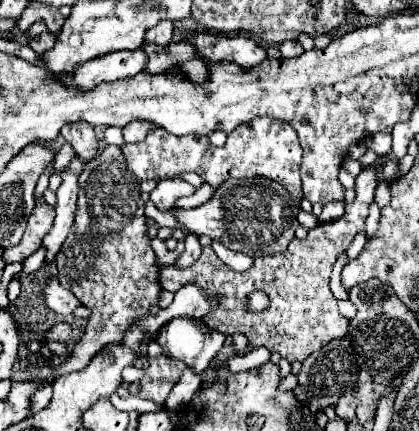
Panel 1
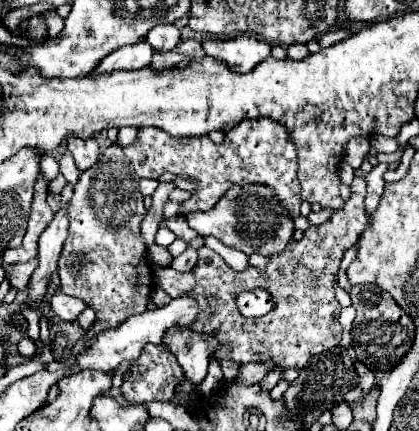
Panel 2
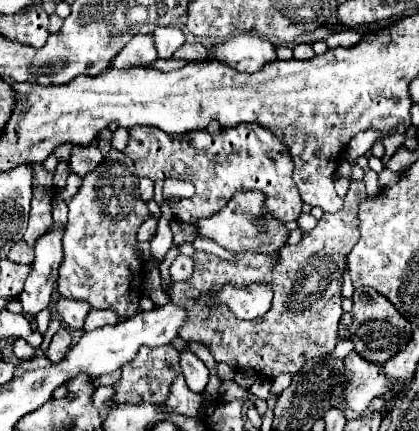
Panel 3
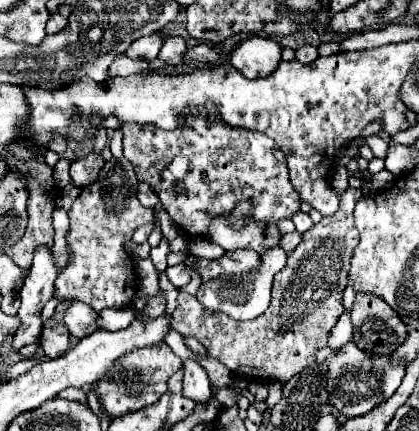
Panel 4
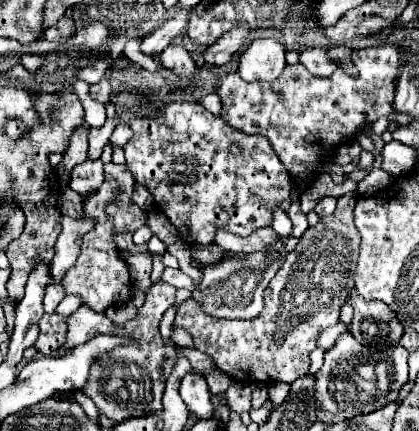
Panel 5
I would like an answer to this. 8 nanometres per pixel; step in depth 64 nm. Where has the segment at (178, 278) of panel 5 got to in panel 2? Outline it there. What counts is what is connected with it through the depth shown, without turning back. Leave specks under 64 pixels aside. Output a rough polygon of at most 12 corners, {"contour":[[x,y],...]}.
{"contour":[[188,246],[174,258],[172,268],[188,272],[198,260],[198,250]]}

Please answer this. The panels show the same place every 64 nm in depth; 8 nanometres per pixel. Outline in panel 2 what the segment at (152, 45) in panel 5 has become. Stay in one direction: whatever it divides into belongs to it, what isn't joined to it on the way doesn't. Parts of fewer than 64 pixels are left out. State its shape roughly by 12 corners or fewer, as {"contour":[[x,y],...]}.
{"contour":[[142,40],[108,54],[88,76],[150,66],[152,46]]}

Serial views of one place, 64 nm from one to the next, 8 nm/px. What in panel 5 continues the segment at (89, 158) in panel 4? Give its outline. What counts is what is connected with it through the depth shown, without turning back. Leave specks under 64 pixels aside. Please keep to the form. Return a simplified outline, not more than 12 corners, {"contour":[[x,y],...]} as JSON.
{"contour":[[84,160],[70,174],[70,188],[82,196],[100,188],[102,160]]}

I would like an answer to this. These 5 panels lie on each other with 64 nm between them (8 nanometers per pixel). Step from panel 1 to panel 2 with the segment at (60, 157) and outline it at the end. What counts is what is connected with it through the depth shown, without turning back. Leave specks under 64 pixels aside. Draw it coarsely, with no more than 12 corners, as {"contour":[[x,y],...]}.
{"contour":[[69,151],[59,160],[59,170],[74,187],[80,171]]}

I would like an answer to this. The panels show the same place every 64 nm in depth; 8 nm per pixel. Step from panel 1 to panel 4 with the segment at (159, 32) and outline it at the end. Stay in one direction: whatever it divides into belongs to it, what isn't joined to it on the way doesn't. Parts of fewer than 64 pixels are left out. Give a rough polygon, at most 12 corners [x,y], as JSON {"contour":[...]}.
{"contour":[[164,36],[158,58],[170,66],[184,60],[186,40],[182,36]]}

